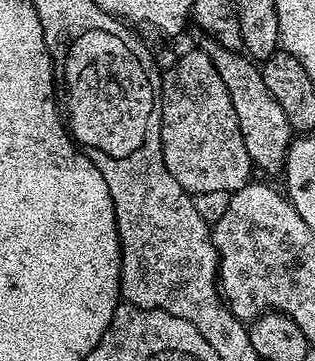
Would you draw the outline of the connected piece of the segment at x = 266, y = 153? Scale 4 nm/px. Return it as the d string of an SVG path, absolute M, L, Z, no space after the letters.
M207 44L204 52L214 60L214 66L220 71L220 77L224 79L224 83L228 87L228 95L232 99L232 107L236 111L242 142L248 151L251 162L257 168L259 165L266 173L281 174L286 164L286 157L290 154L292 130L284 115L284 107L280 107L280 103L276 103L272 91L268 91L268 87L264 87L261 68L249 56L226 49L222 45Z

